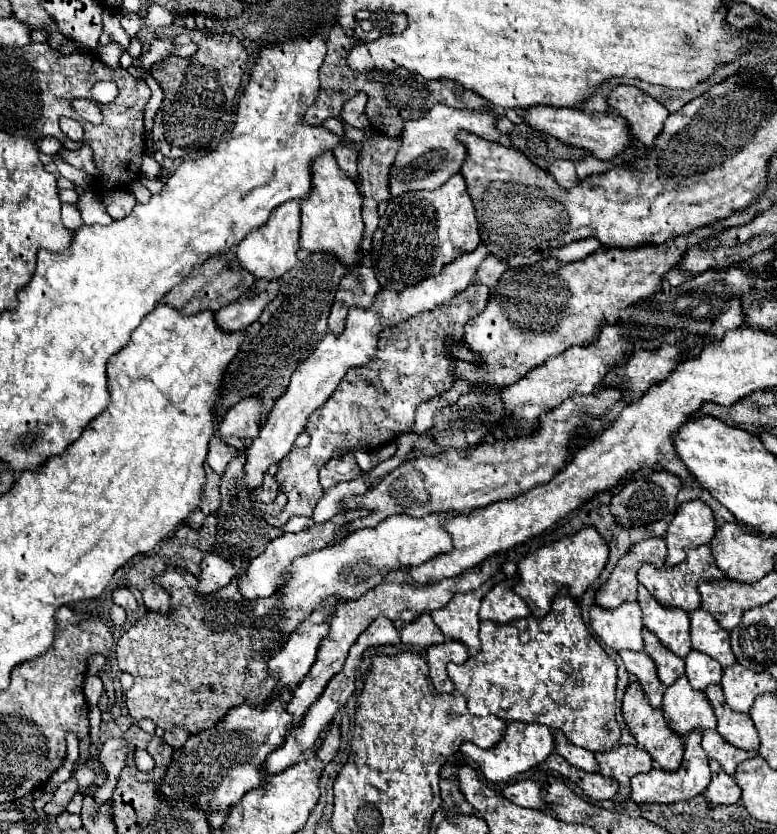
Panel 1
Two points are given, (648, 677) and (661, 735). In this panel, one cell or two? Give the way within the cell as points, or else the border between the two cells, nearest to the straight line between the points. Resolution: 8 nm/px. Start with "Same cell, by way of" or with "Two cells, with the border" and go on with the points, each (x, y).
Two cells, with the border (638, 682), (640, 682), (640, 685), (643, 687), (644, 693), (646, 693), (646, 695), (648, 696), (650, 705), (654, 706), (655, 708), (662, 708)

